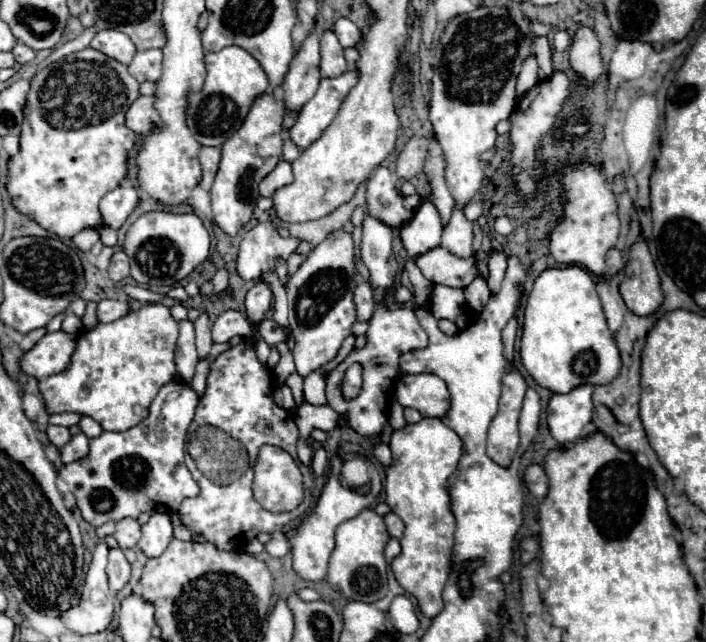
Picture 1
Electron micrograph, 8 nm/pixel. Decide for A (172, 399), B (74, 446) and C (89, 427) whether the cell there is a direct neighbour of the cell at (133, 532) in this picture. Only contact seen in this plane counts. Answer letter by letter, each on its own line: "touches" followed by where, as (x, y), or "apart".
A: touches (127, 517)
B: apart
C: apart

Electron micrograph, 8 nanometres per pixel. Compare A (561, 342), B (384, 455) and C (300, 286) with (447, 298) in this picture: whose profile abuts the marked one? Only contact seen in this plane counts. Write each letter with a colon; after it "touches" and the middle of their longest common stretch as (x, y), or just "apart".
A: apart
B: apart
C: apart

